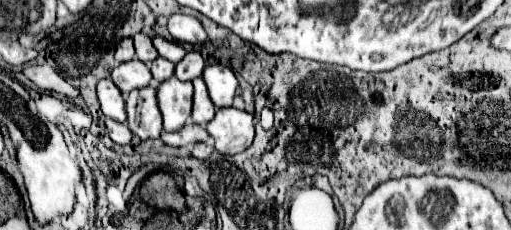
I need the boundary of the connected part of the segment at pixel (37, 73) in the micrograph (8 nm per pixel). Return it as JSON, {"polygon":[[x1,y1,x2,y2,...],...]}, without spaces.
{"polygon":[[49,65,25,67,23,75,43,91,51,91,51,93,55,91,57,95,63,95,63,97,69,97,69,99,79,95,79,91,73,85,65,83,65,79,61,79,61,75,57,75,57,71,53,67,49,67]]}

